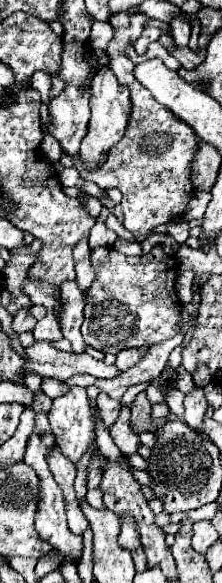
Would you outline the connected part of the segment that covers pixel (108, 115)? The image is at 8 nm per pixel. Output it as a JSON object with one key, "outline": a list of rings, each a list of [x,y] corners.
{"outline":[[[105,65],[97,71],[97,75],[91,81],[91,121],[89,121],[89,131],[83,137],[79,157],[83,161],[85,169],[97,169],[103,161],[103,153],[107,153],[125,133],[129,113],[131,113],[131,101],[129,101],[129,91],[127,87],[119,85],[113,71]]]}

